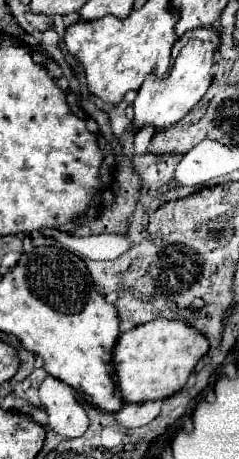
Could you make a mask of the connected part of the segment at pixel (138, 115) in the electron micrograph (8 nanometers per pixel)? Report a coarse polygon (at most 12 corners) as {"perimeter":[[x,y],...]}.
{"perimeter":[[186,31],[138,91],[134,125],[182,119],[214,79],[220,31]]}

